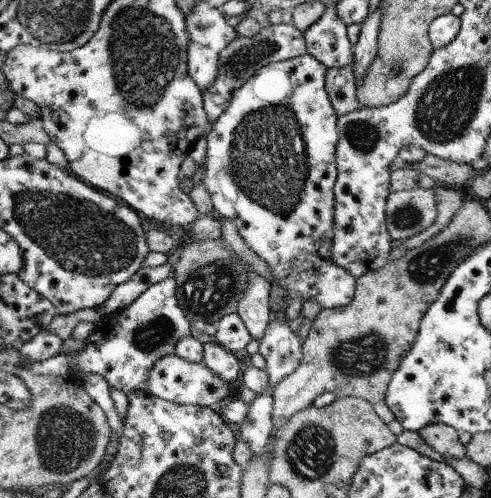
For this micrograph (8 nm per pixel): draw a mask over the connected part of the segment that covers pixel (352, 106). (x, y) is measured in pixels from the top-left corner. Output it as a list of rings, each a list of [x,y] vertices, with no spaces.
[[[354,60],[348,67],[333,67],[327,70],[327,76],[325,79],[326,93],[329,95],[331,104],[338,116],[344,115],[354,110],[364,107],[358,103],[355,93],[357,92],[357,79],[354,70]]]

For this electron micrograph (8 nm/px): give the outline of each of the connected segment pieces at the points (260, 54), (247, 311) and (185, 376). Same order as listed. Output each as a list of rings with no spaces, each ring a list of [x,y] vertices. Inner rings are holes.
[[[293,24],[271,25],[268,28],[262,28],[261,32],[254,37],[244,37],[238,35],[232,40],[219,57],[218,77],[214,85],[203,94],[203,108],[207,112],[212,126],[215,121],[223,114],[231,100],[231,94],[239,90],[254,73],[265,65],[294,59],[307,53],[307,47],[303,33],[295,28]]]
[[[252,271],[243,298],[237,305],[237,316],[245,322],[252,338],[258,341],[263,338],[269,322],[271,285],[272,282]]]
[[[176,354],[166,356],[155,363],[148,372],[145,392],[157,398],[177,403],[178,405],[199,405],[202,407],[218,406],[228,399],[236,397],[237,390],[220,380],[203,362],[192,363]]]

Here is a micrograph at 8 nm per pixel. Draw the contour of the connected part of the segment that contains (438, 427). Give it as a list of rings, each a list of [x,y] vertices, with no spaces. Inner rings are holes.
[[[430,424],[418,432],[419,436],[442,457],[462,459],[467,448],[460,443],[459,433],[444,424]]]

